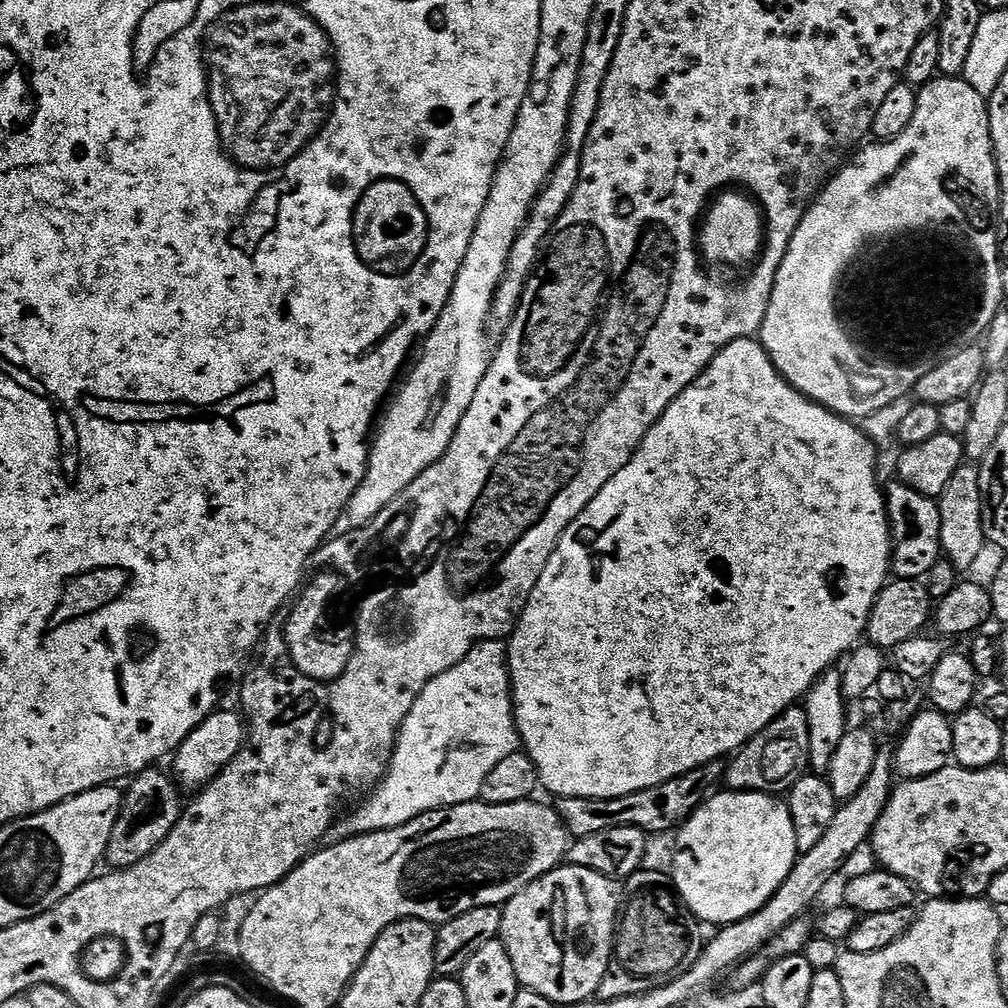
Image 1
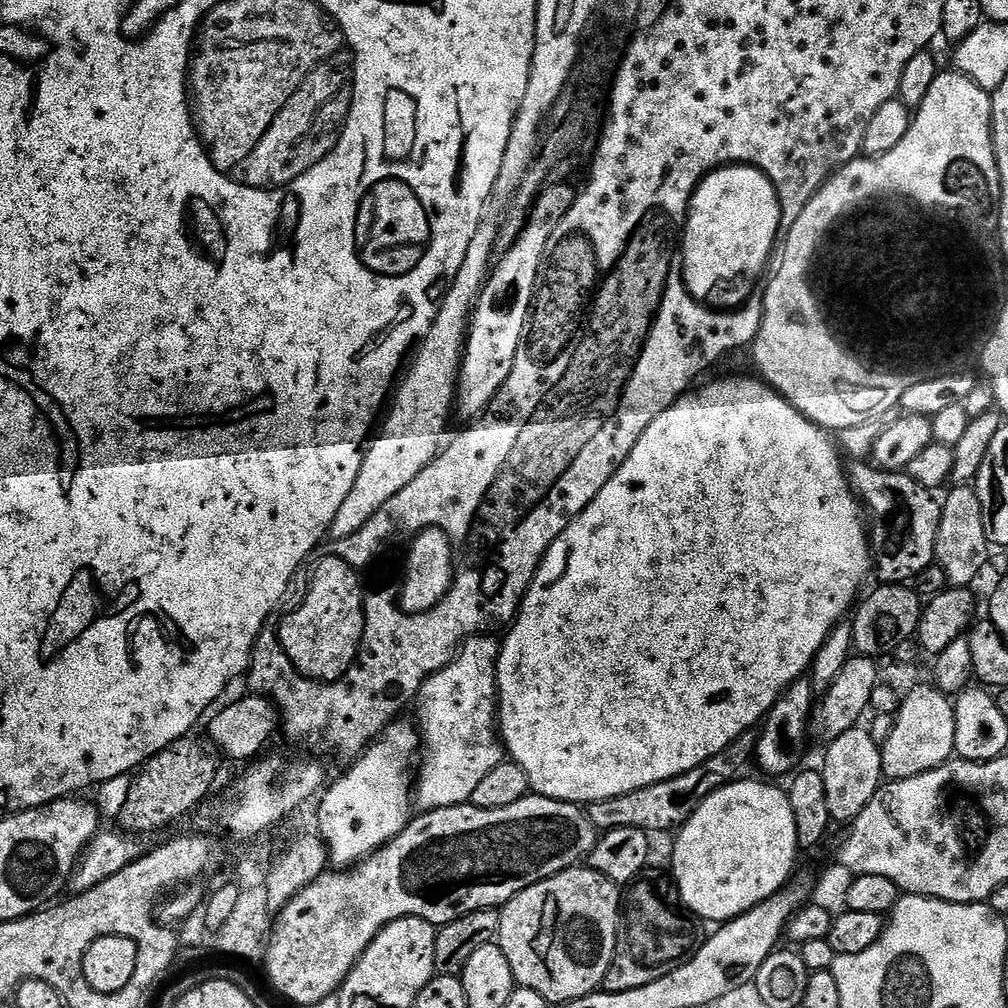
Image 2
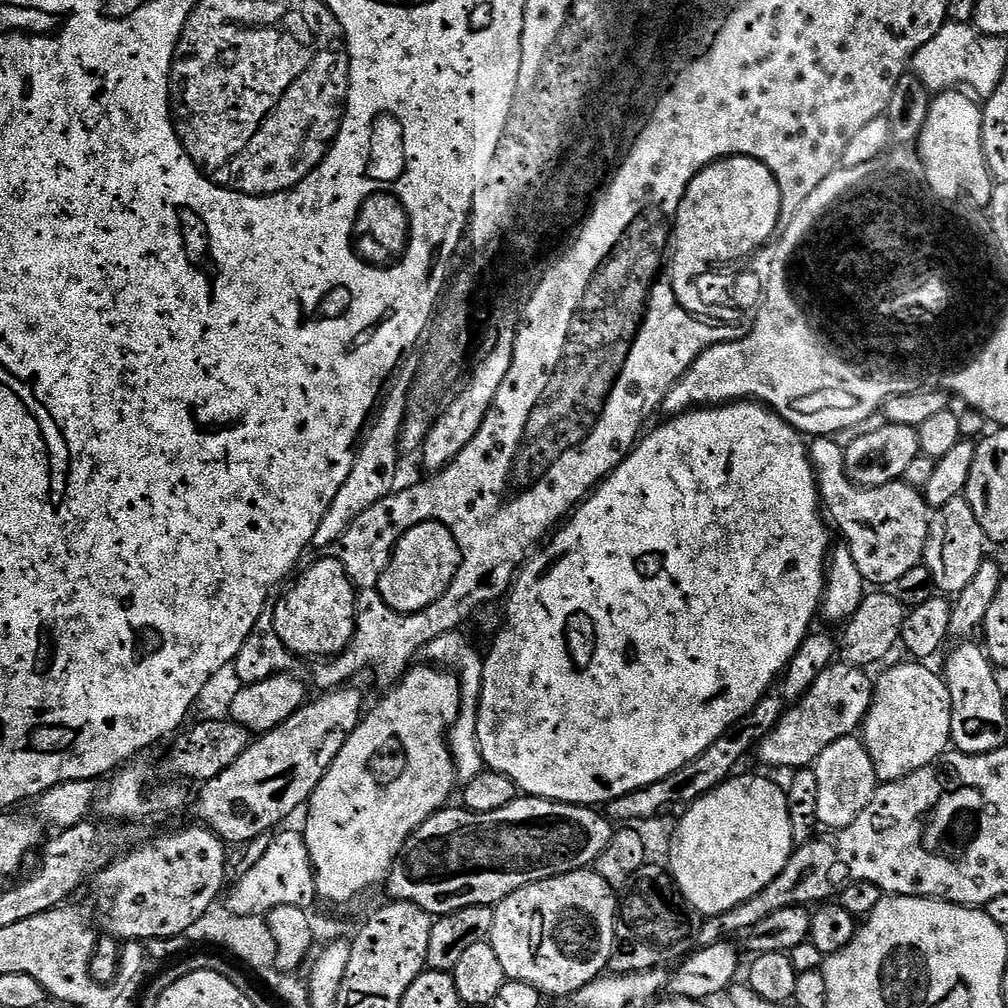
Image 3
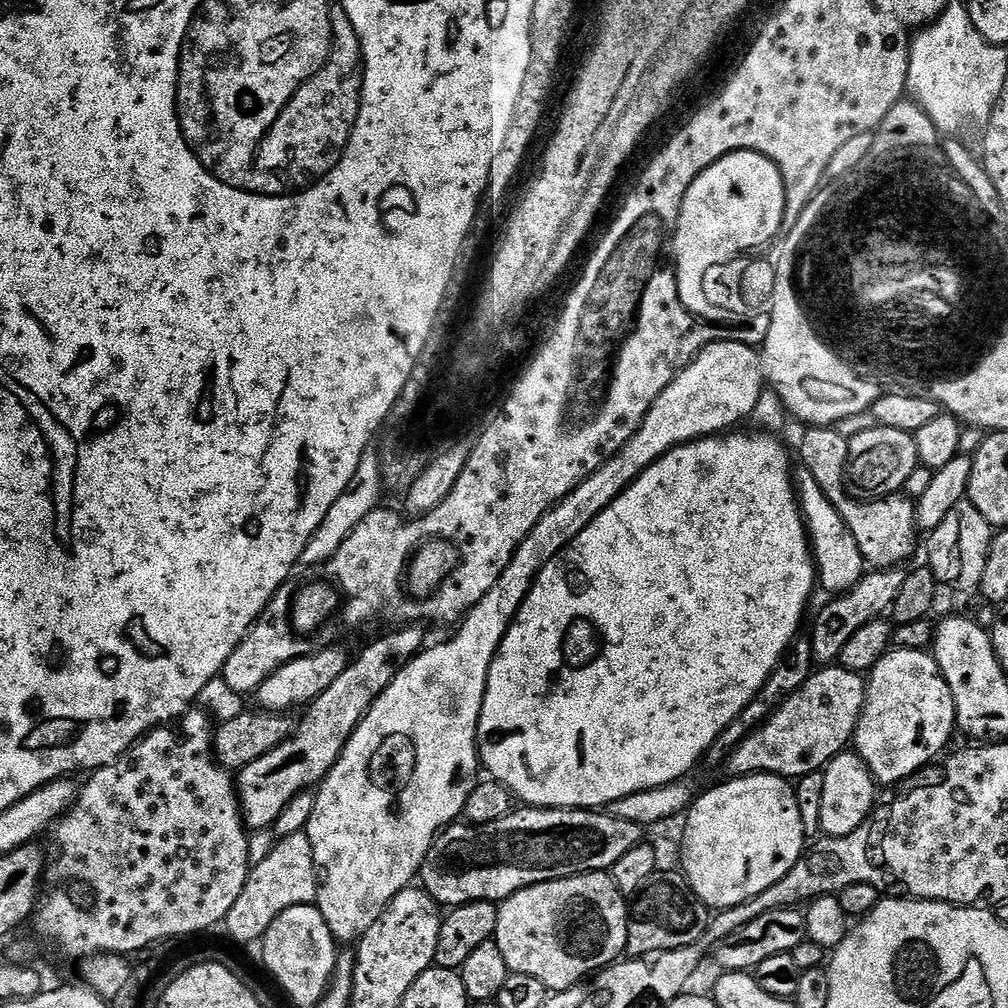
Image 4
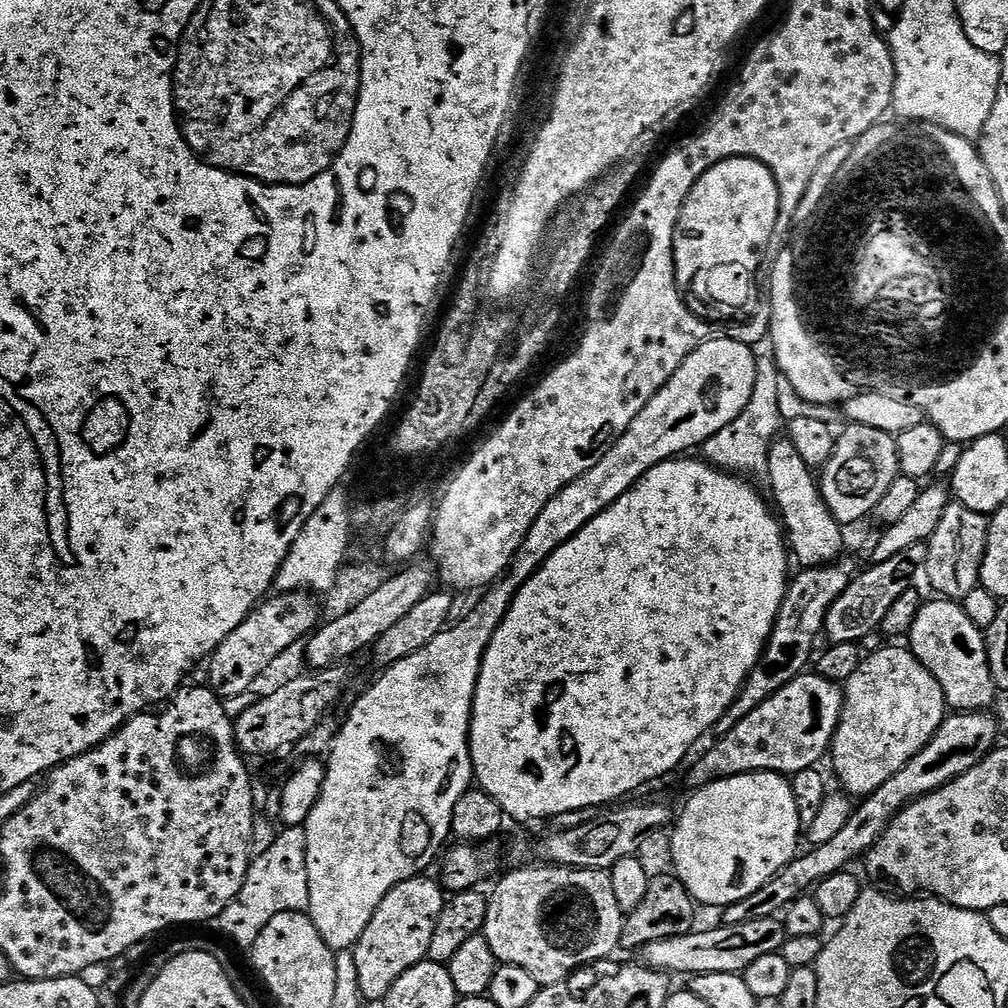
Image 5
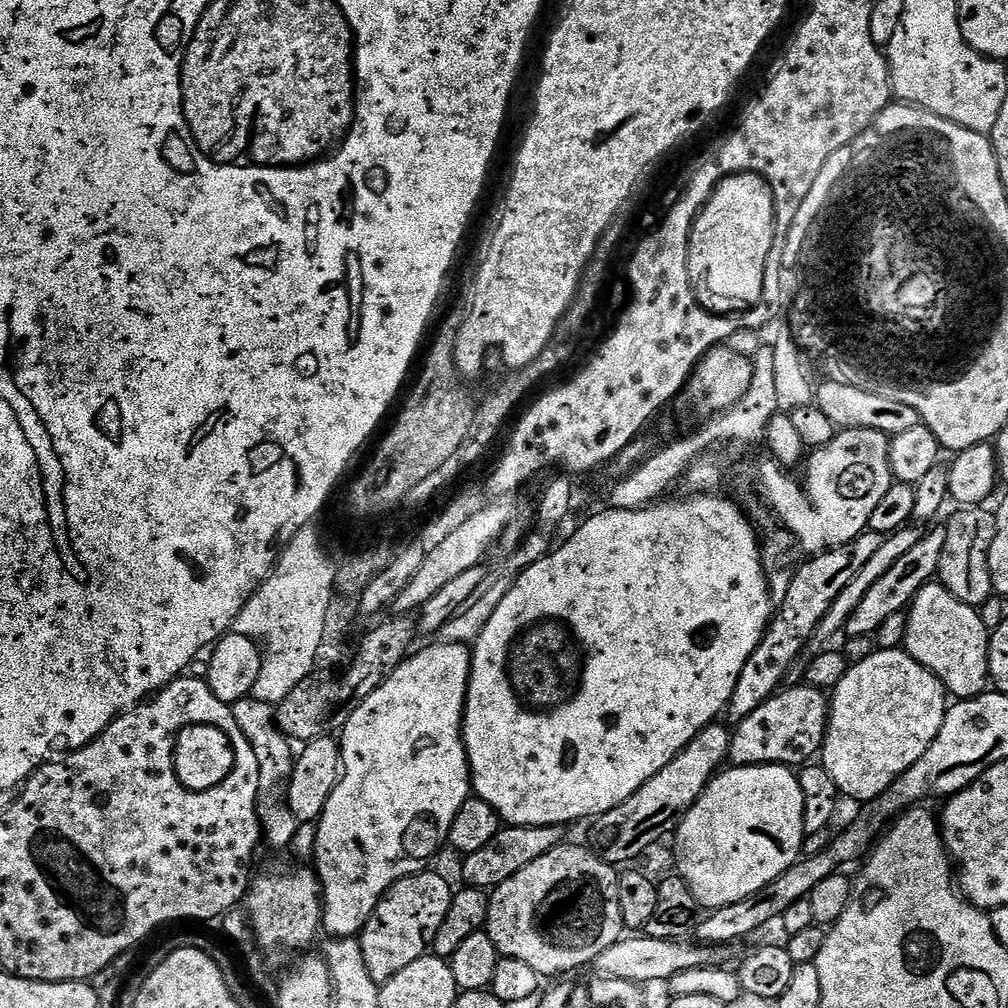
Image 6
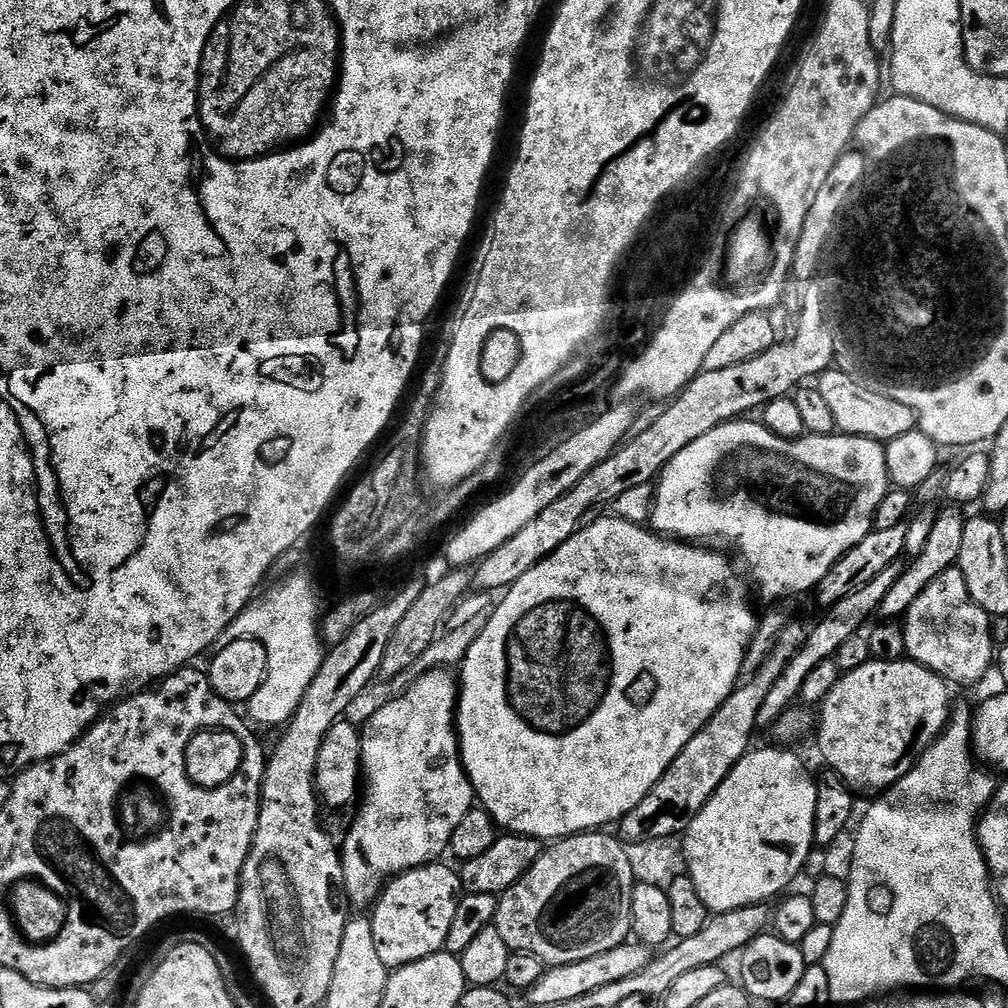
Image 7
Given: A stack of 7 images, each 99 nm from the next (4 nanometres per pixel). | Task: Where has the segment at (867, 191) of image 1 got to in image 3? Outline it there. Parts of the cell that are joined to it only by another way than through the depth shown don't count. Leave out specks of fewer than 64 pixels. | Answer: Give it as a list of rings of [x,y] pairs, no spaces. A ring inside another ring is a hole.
[[[949,90],[939,93],[931,101],[928,118],[924,130],[918,141],[919,158],[927,158],[928,164],[939,174],[941,180],[945,180],[951,188],[968,188],[978,197],[978,202],[986,202],[991,205],[994,200],[994,181],[992,172],[988,168],[988,159],[984,157],[984,114],[981,105],[971,100],[973,97],[964,90]],[[759,318],[748,340],[737,339],[731,344],[713,344],[693,361],[692,369],[672,388],[662,408],[668,414],[684,414],[697,406],[723,406],[733,402],[759,402],[780,415],[787,424],[808,438],[818,436],[835,437],[835,432],[847,433],[860,422],[864,422],[875,412],[883,409],[888,401],[885,384],[871,384],[860,380],[860,376],[848,372],[838,360],[825,352],[812,340],[812,332],[802,330],[799,326],[783,328],[774,323],[774,318]]]

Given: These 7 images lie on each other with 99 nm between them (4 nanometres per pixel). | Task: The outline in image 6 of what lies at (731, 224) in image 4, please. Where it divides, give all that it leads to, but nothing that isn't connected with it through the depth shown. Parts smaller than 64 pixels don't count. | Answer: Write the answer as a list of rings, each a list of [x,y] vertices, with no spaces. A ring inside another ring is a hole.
[[[737,172],[724,177],[692,223],[688,239],[688,276],[694,282],[703,282],[712,294],[736,296],[741,302],[757,301],[757,297],[764,295],[766,258],[770,246],[774,246],[775,225],[776,203],[772,201],[772,186],[763,176],[755,172]]]

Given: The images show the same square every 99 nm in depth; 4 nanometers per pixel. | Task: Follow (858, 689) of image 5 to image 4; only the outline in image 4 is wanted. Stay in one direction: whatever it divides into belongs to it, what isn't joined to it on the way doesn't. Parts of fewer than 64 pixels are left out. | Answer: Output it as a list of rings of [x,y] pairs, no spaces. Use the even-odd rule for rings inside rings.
[[[897,646],[887,651],[867,677],[864,709],[860,712],[854,737],[854,751],[868,767],[877,785],[895,786],[929,767],[956,731],[954,698],[931,651]]]

